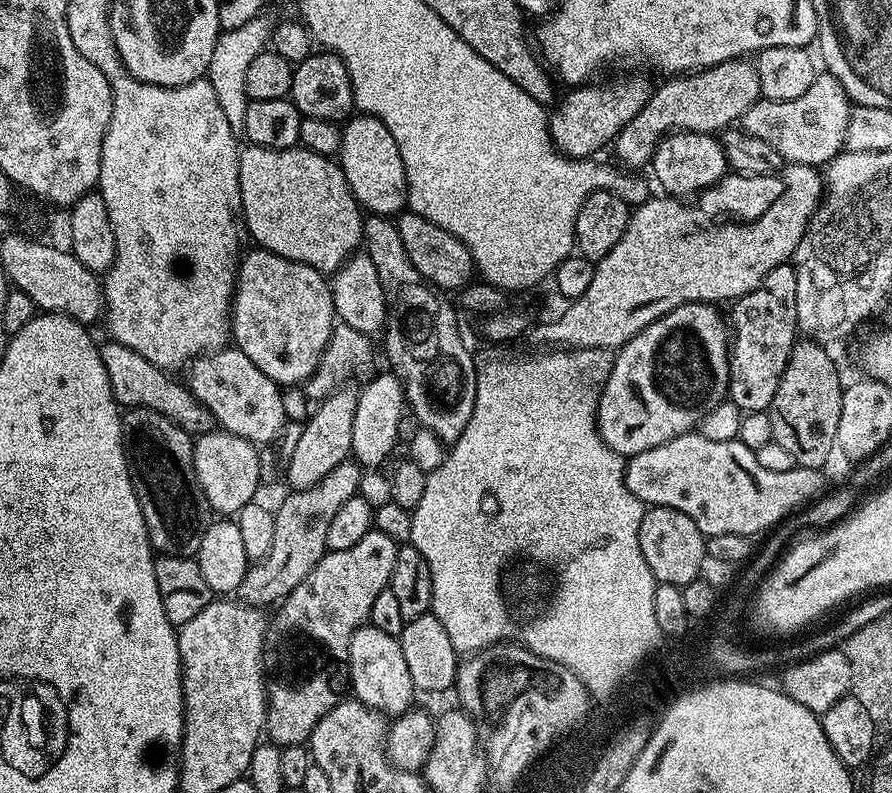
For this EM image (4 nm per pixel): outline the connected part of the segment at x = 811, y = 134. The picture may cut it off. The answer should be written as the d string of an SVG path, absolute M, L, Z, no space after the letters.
M817 74L810 90L802 94L802 98L790 98L789 100L759 99L750 110L742 117L743 131L748 132L754 138L762 138L766 146L776 151L777 157L788 164L810 164L813 166L827 165L829 160L839 156L844 148L846 138L846 126L850 122L850 114L853 103L849 100L846 90L831 74Z

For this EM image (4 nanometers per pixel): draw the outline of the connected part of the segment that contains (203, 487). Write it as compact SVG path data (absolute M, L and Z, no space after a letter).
M213 430L199 433L195 437L192 453L196 471L195 483L203 503L211 511L213 508L221 517L232 518L242 510L242 506L257 499L256 487L260 484L260 468L262 469L262 456L257 445L243 440L241 436Z

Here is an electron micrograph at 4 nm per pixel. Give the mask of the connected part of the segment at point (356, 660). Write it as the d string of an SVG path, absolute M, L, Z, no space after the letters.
M361 626L350 638L348 647L348 679L350 692L368 708L385 718L395 718L413 707L414 689L406 658L397 637L371 626Z

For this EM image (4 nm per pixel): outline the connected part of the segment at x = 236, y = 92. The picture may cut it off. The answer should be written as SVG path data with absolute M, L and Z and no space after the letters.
M261 14L246 22L246 26L221 31L214 46L214 54L210 54L206 79L210 82L210 86L214 86L218 106L222 106L222 114L226 114L226 122L230 122L230 130L238 134L244 131L246 106L249 102L246 94L246 69L250 67L250 62L254 62L254 58L258 58L258 54L265 51L270 44L274 24L266 17L267 15Z

